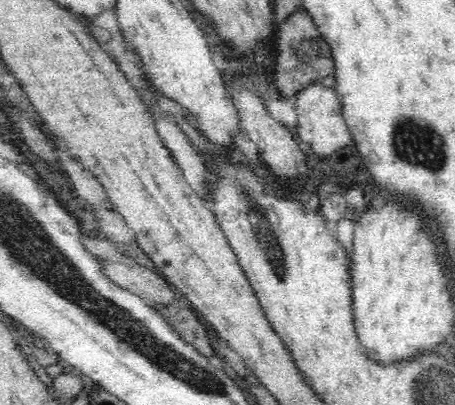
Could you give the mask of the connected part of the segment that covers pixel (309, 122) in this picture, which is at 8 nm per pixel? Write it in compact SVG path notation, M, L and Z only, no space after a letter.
M314 82L297 94L298 125L295 129L299 141L310 144L311 152L316 156L332 156L342 148L353 145L353 139L343 121L340 101L335 89Z

